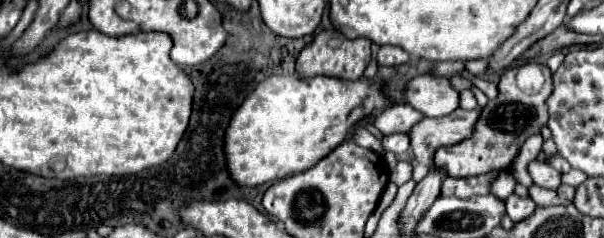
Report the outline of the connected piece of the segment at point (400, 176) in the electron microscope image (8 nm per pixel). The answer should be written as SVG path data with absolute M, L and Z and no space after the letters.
M399 161L397 167L391 171L391 183L395 183L397 187L401 187L409 179L411 179L411 165L405 163L405 161Z

